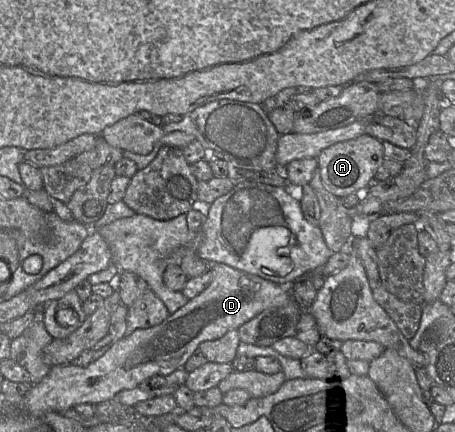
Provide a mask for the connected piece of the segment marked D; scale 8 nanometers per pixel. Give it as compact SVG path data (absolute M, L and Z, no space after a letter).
M207 263L212 271L209 285L162 323L126 334L87 366L73 363L51 366L47 376L33 384L24 395L28 411L32 414L46 411L63 413L80 403L96 405L112 399L121 391L138 387L152 376L171 374L184 368L202 342L217 340L230 330L238 330L262 311L283 306L292 298L293 283L276 283L226 264Z

